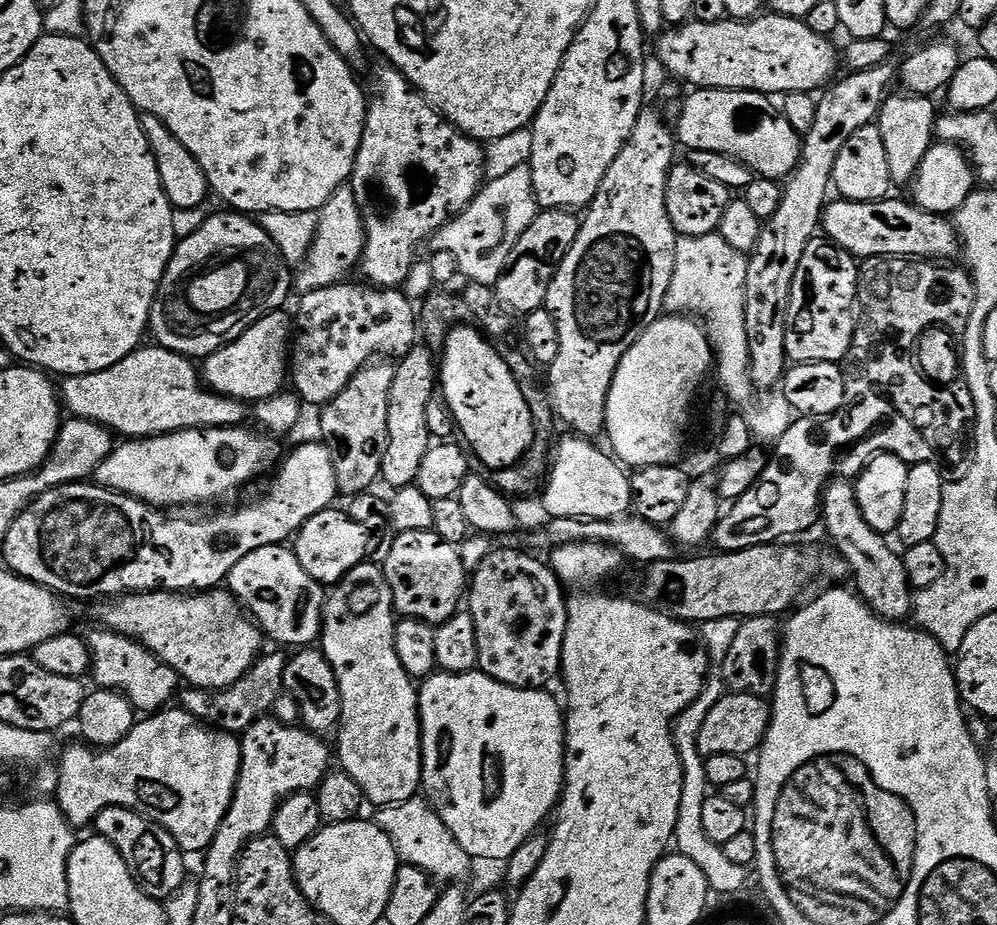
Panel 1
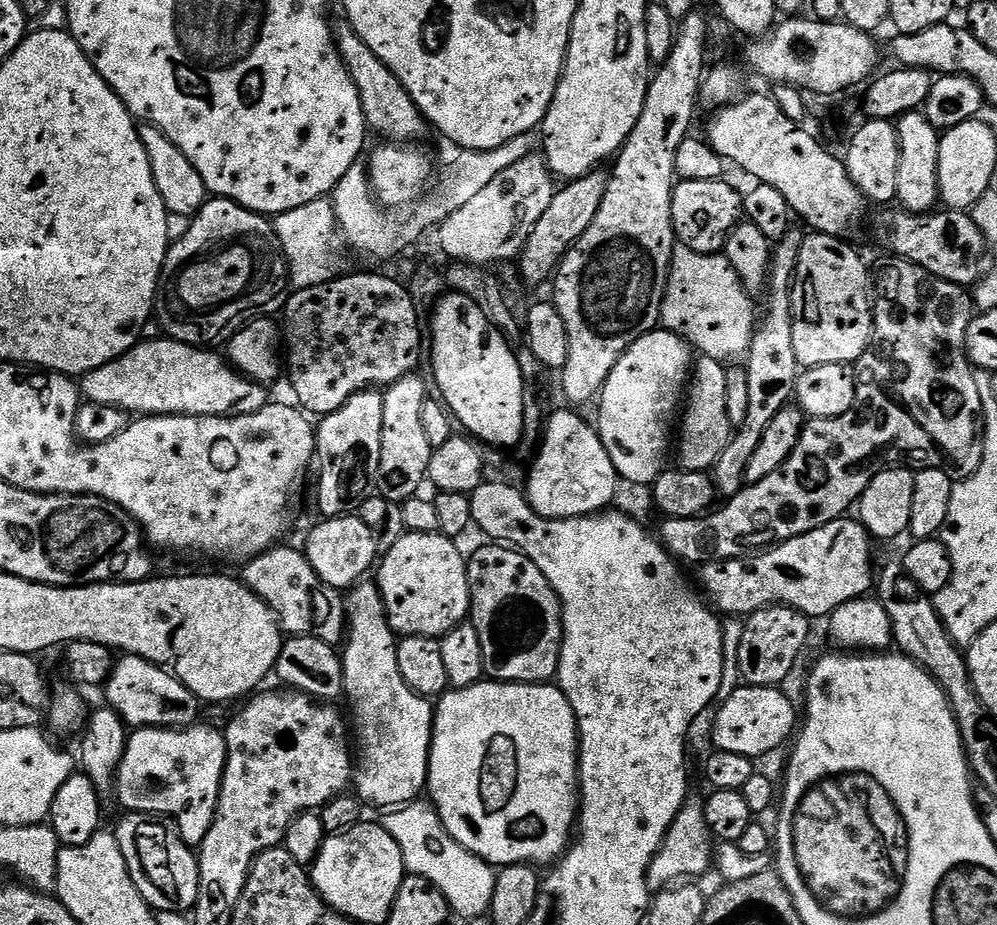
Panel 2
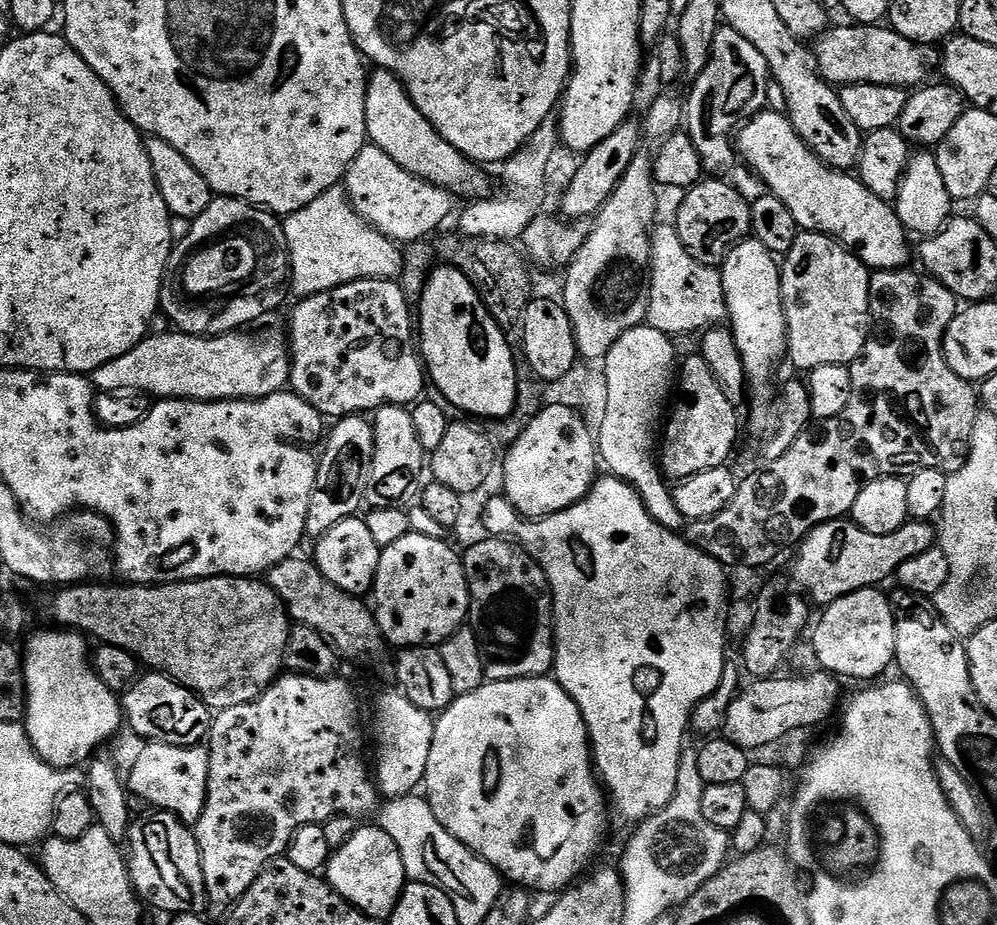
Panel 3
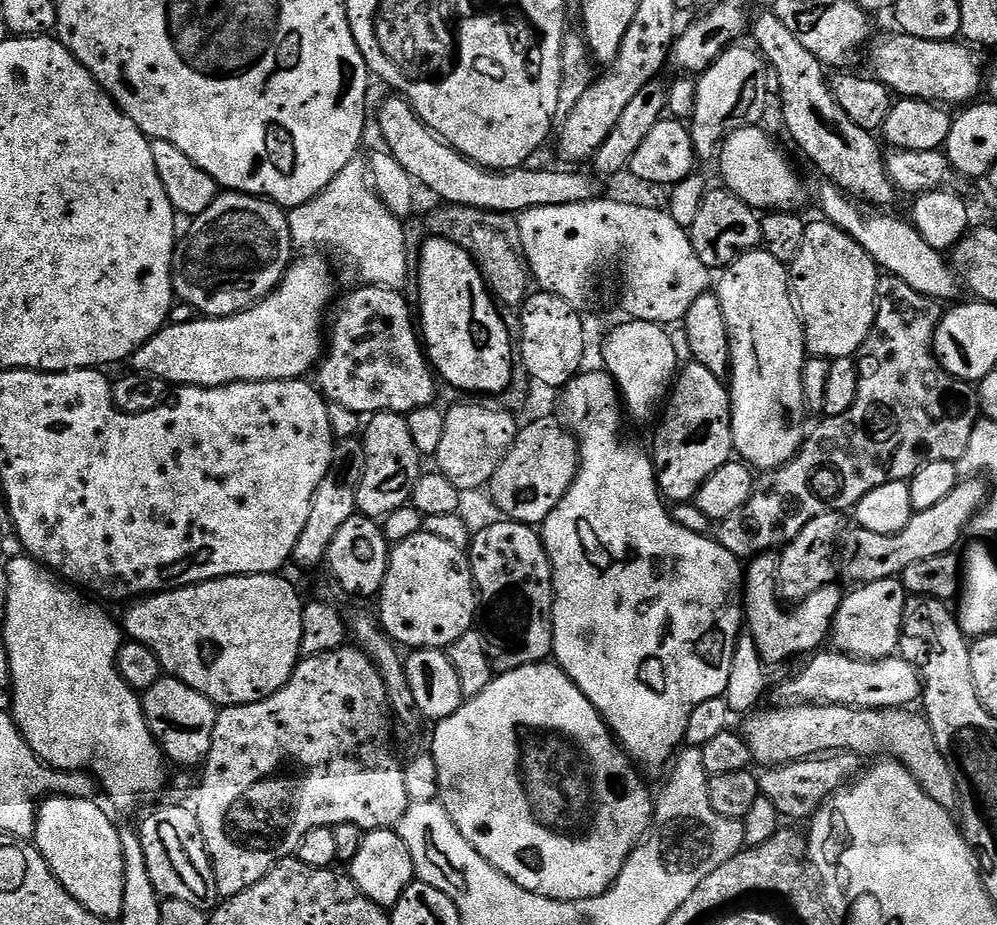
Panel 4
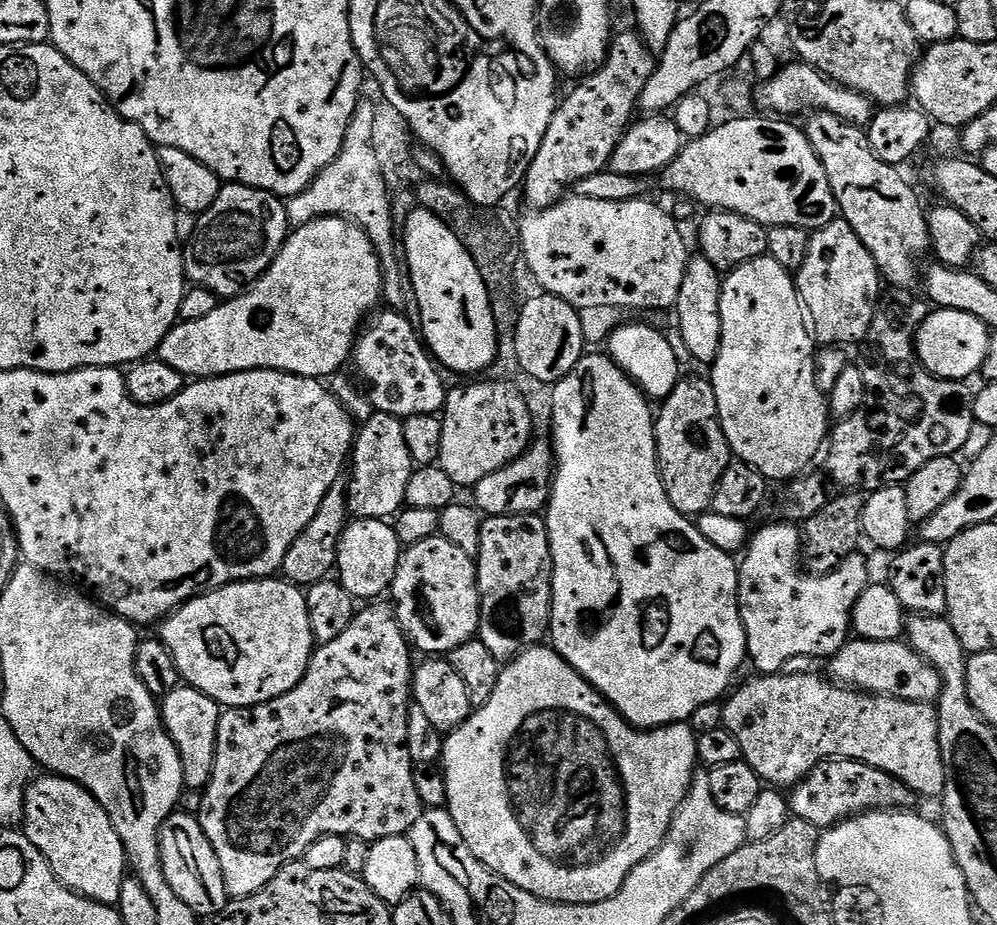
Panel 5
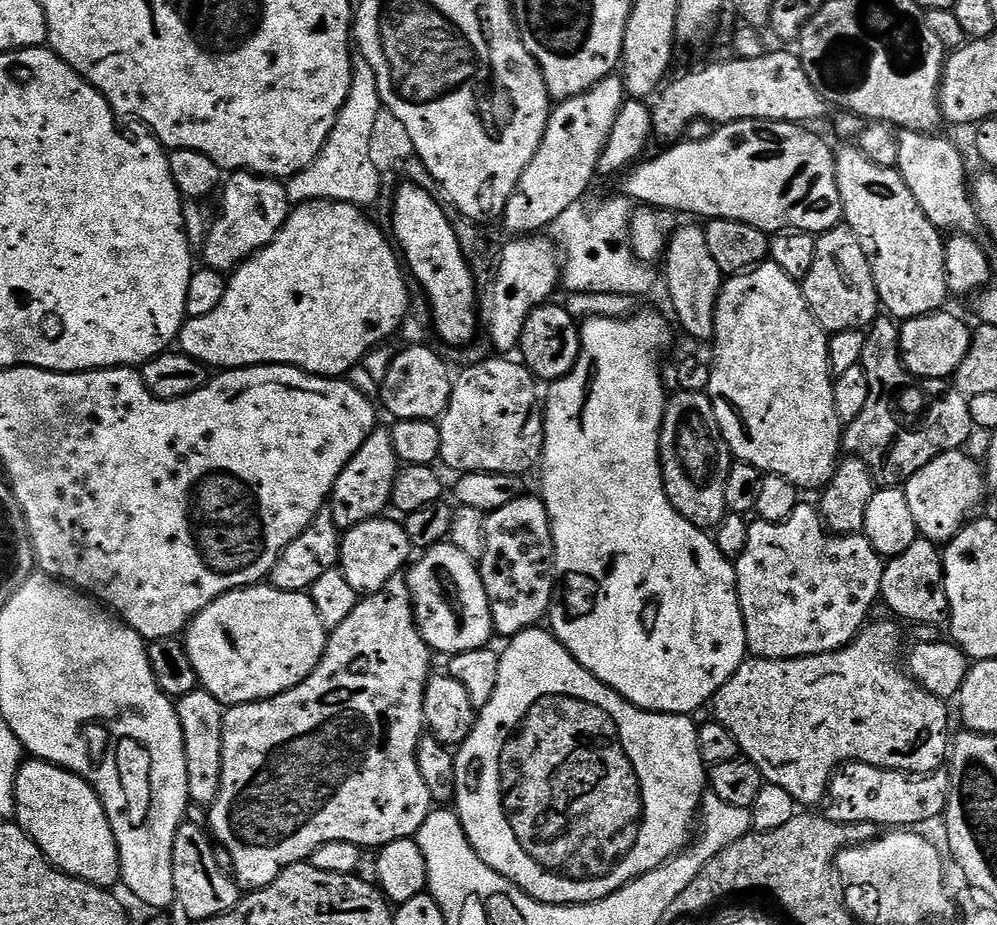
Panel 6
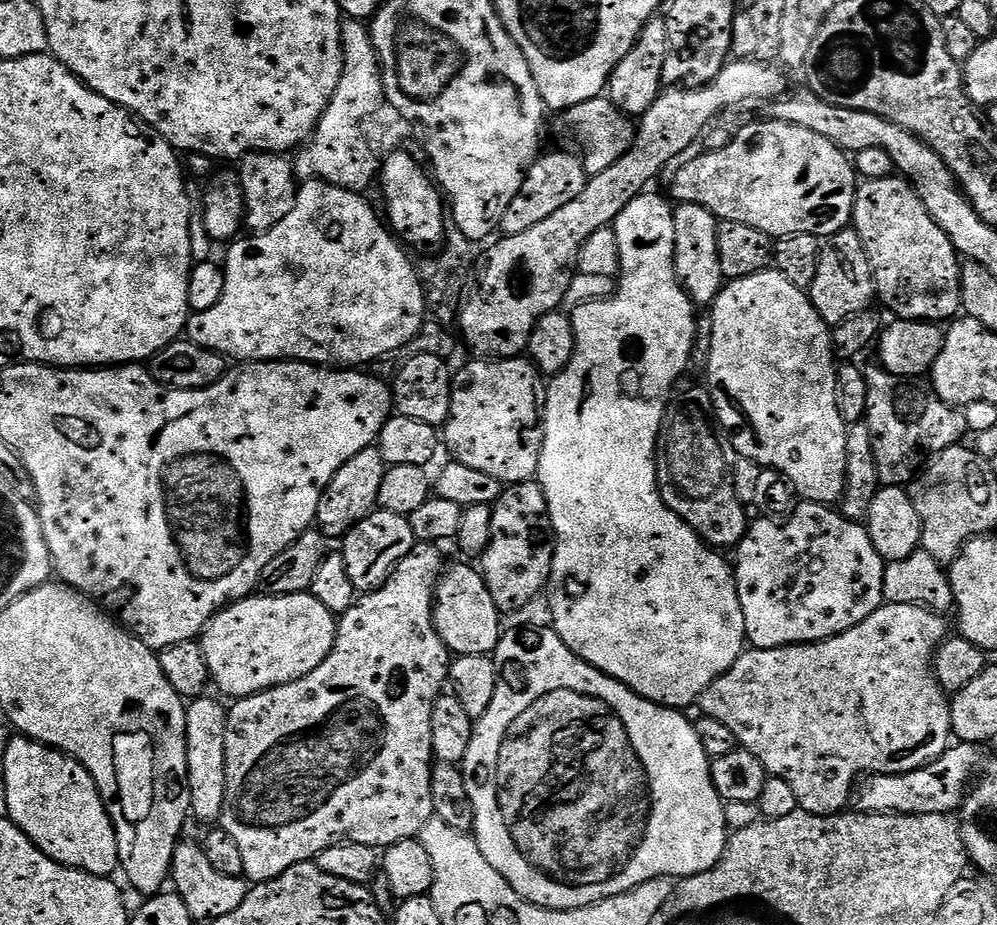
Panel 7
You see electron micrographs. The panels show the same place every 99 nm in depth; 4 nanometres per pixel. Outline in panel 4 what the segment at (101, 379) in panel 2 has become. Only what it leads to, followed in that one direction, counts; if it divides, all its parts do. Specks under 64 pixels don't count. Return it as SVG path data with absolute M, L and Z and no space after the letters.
M323 255L301 256L304 256L301 260L300 257L293 259L288 265L288 271L272 293L251 308L229 316L195 318L185 324L172 322L161 328L132 355L131 367L162 378L170 386L190 388L217 388L243 380L299 380L307 377L319 365L326 351L326 313L333 307L337 292L332 268L320 257Z

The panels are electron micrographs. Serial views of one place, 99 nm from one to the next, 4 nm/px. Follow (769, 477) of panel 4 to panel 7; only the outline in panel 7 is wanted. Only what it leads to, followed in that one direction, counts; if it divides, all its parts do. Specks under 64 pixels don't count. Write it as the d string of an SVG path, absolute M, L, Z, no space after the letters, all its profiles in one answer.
M876 362L864 368L864 377L868 407L866 423L872 435L881 485L889 488L911 485L932 457L963 441L960 439L968 432L963 411L939 400L931 387L924 385L923 388L915 379L890 374Z

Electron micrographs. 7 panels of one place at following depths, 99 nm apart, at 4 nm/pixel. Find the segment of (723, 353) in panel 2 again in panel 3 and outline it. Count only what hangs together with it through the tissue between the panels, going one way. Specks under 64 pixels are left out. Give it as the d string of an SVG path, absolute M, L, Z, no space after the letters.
M657 227L652 241L647 327L679 338L683 332L703 333L719 325L727 316L728 297L724 295L721 269L698 262L692 257L686 246L682 246L682 238L678 238L675 227Z

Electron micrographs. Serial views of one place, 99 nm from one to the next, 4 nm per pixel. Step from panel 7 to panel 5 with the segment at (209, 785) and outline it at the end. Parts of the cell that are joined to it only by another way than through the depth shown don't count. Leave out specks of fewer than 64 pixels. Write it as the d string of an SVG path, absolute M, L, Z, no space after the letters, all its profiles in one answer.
M187 686L170 690L170 694L166 694L159 701L159 705L160 717L164 719L164 729L176 743L176 749L180 755L185 789L203 790L207 788L214 770L218 722L222 715L220 705L206 694L202 694L197 688Z

